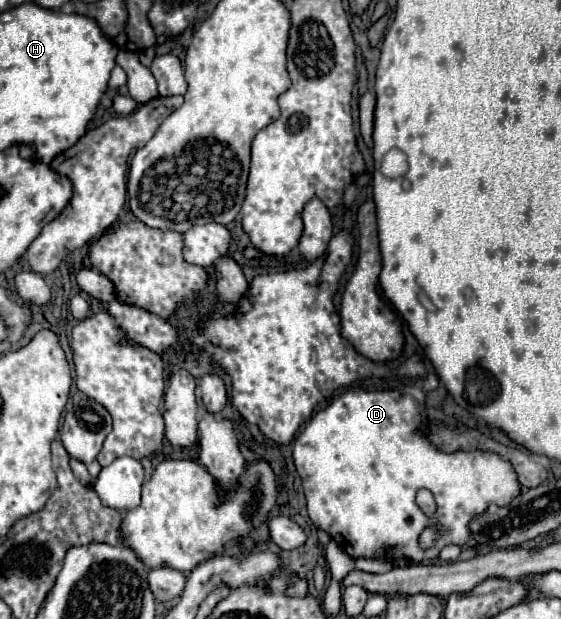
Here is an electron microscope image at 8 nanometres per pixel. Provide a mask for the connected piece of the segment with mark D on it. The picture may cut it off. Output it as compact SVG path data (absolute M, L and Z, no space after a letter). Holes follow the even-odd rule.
M430 372L424 380L418 384L401 384L396 388L374 390L352 388L352 390L348 390L348 392L336 396L328 408L316 412L316 414L310 418L310 422L306 424L304 432L298 434L298 438L296 438L296 442L294 442L294 464L296 464L296 470L298 470L298 474L300 474L300 478L302 478L302 484L304 484L304 494L306 494L306 500L308 500L308 516L310 516L312 524L314 524L316 528L324 530L326 534L330 534L330 536L338 542L338 546L340 546L348 556L352 556L352 558L376 558L376 560L388 560L388 562L392 562L392 560L404 556L404 558L408 558L408 560L412 560L412 562L418 562L418 564L432 562L432 560L438 558L438 552L440 552L444 546L448 546L448 544L464 546L464 544L470 540L468 520L472 520L474 516L480 516L480 512L484 512L484 508L486 508L490 502L494 502L494 504L508 504L508 500L512 500L512 498L518 496L520 484L518 484L518 480L516 480L516 474L514 474L512 466L510 466L508 462L504 462L500 456L496 456L496 454L492 454L492 452L480 452L480 450L476 450L476 452L472 452L472 454L468 454L468 452L444 454L444 452L438 452L438 449L435 449L434 446L432 447L428 438L419 431L420 425L422 425L421 422L427 421L425 416L426 392L435 390L439 385L440 381L435 372ZM420 488L428 488L428 490L434 494L434 500L436 500L436 508L438 508L438 510L436 510L436 514L434 514L432 518L428 518L428 516L416 506L416 502L414 502L414 496L416 496L416 492L418 492ZM426 526L440 526L438 540L436 540L434 546L428 548L428 550L420 548L420 544L418 544L418 538L420 538L420 534L422 534L422 530L424 530Z

